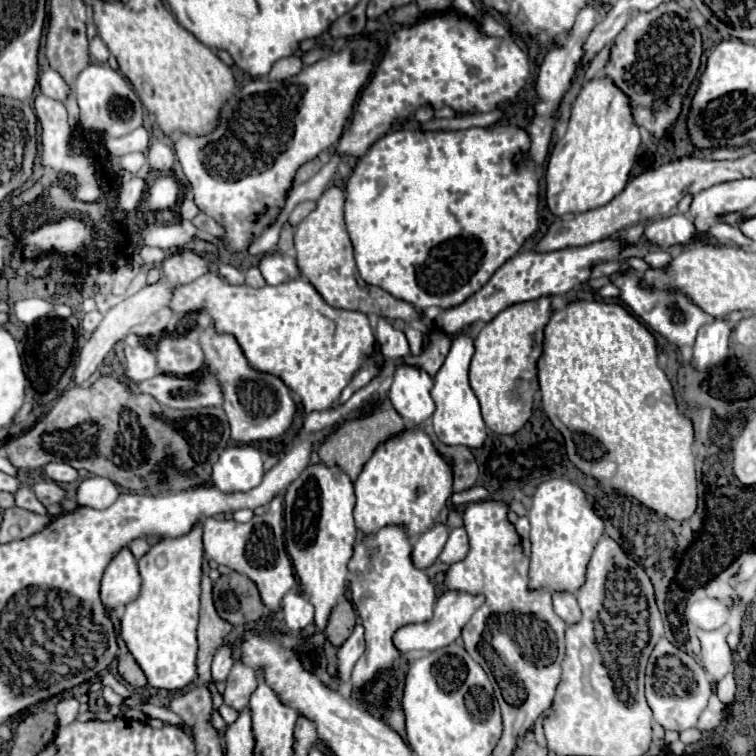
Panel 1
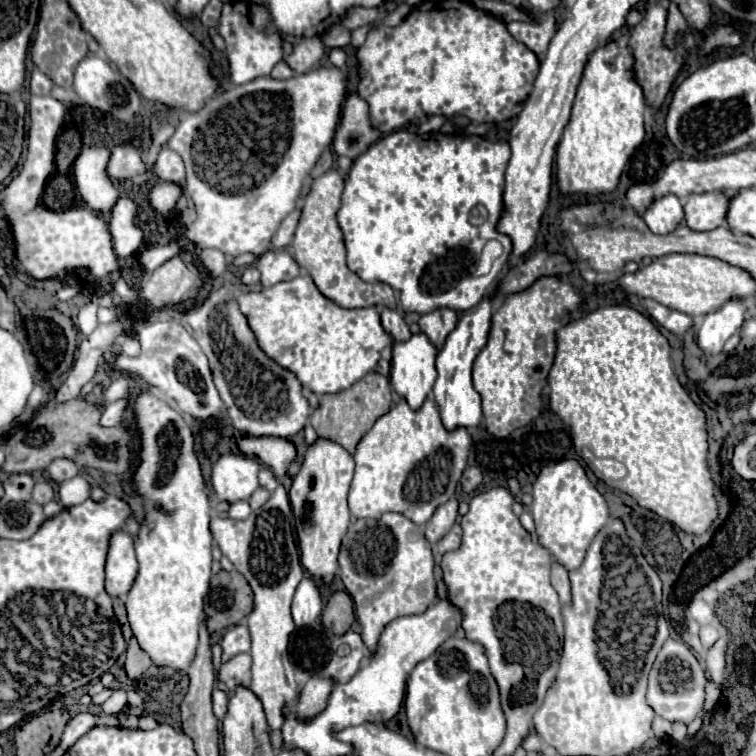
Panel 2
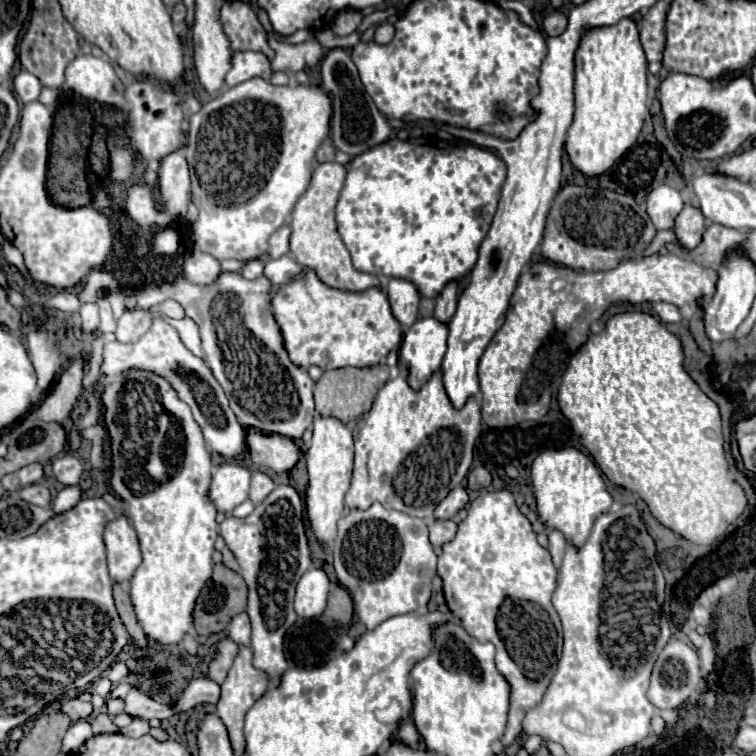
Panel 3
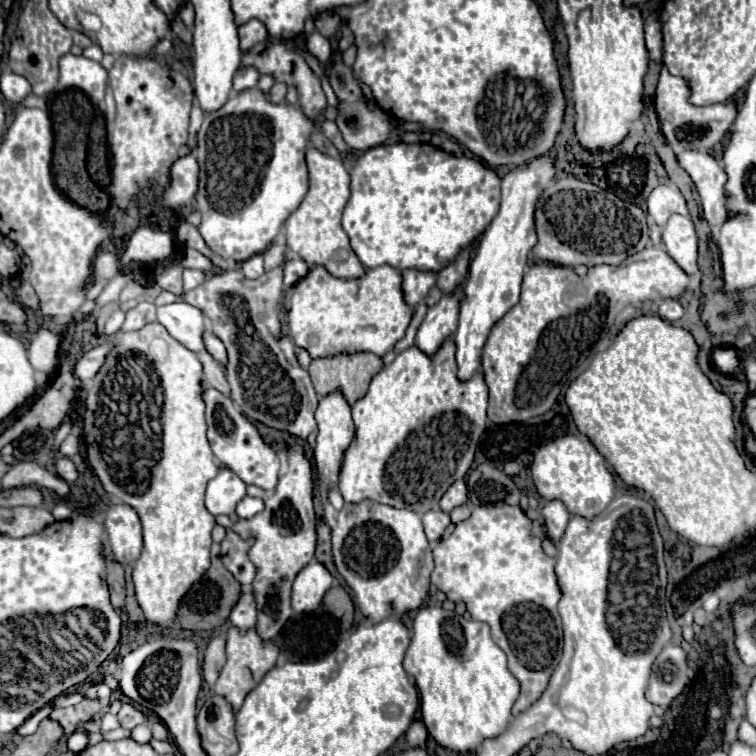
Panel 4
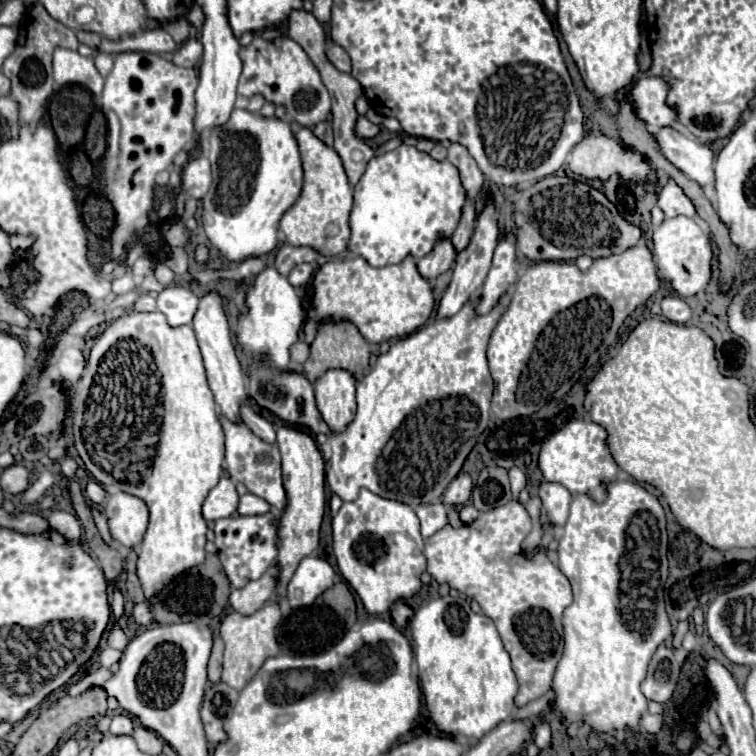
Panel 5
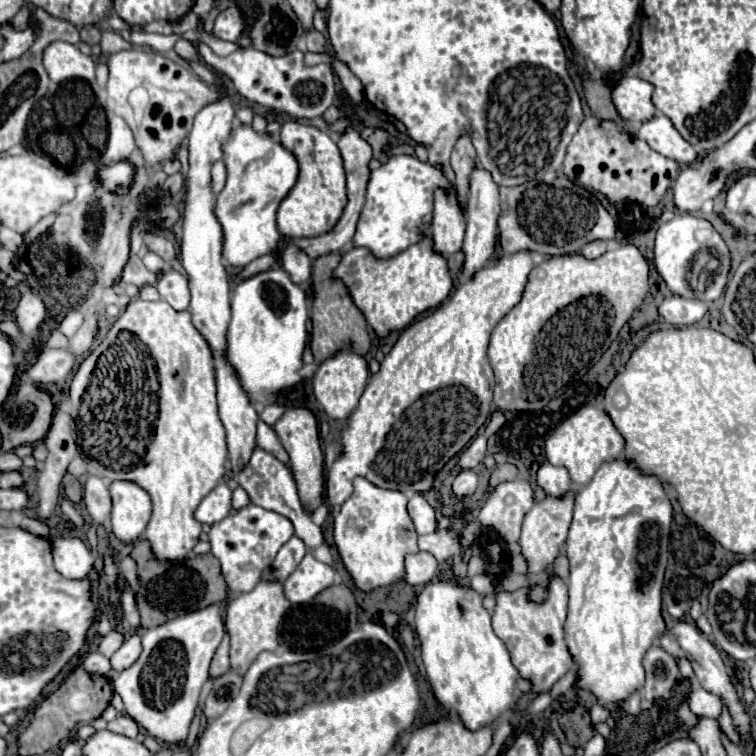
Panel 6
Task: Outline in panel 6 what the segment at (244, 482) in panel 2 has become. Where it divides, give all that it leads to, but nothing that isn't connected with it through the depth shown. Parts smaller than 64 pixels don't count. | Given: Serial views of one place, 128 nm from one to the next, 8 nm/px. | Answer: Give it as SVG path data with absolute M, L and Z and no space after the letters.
M218 484L196 508L194 518L200 524L216 524L220 520L224 520L224 516L230 514L232 506L230 506L230 498L232 498L232 490L226 484Z

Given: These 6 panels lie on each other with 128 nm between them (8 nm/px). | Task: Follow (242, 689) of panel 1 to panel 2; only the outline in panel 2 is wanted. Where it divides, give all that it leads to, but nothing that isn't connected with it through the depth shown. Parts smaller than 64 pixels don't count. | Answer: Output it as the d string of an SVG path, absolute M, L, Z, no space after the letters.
M236 654L232 660L224 662L218 670L218 680L226 684L228 690L234 690L238 684L250 684L250 654Z

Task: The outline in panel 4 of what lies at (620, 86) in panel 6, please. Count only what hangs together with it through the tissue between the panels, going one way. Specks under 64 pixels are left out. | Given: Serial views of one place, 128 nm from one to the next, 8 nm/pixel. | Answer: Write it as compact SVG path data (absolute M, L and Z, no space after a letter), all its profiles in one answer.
M666 68L660 70L656 94L654 94L654 108L658 114L658 122L662 128L662 134L666 136L668 144L674 150L692 148L692 150L712 150L716 144L722 142L724 134L730 130L734 118L736 118L736 104L714 104L714 106L692 106L688 104L688 84L680 76L672 76Z

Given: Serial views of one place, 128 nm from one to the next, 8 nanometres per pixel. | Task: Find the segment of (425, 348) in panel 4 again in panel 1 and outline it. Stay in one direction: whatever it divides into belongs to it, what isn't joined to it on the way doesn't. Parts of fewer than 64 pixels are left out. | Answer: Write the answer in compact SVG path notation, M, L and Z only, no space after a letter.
M400 364L394 372L388 398L400 416L412 424L426 422L434 412L434 400L430 398L432 376L412 364Z

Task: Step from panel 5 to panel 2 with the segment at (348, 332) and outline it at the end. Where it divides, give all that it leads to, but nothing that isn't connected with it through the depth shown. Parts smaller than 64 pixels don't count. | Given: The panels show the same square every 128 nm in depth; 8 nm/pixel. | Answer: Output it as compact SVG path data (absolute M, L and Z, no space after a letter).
M368 372L368 376L352 384L352 388L346 388L344 392L320 396L320 406L312 412L310 424L314 426L318 436L332 438L340 442L348 452L354 452L356 442L372 428L376 418L390 410L392 398L394 396L390 390L390 380L378 372Z

